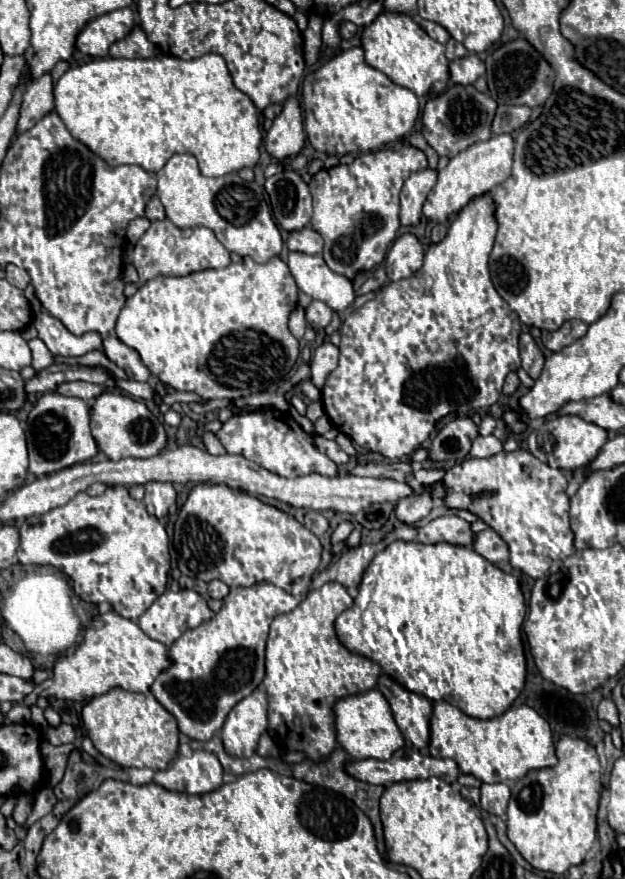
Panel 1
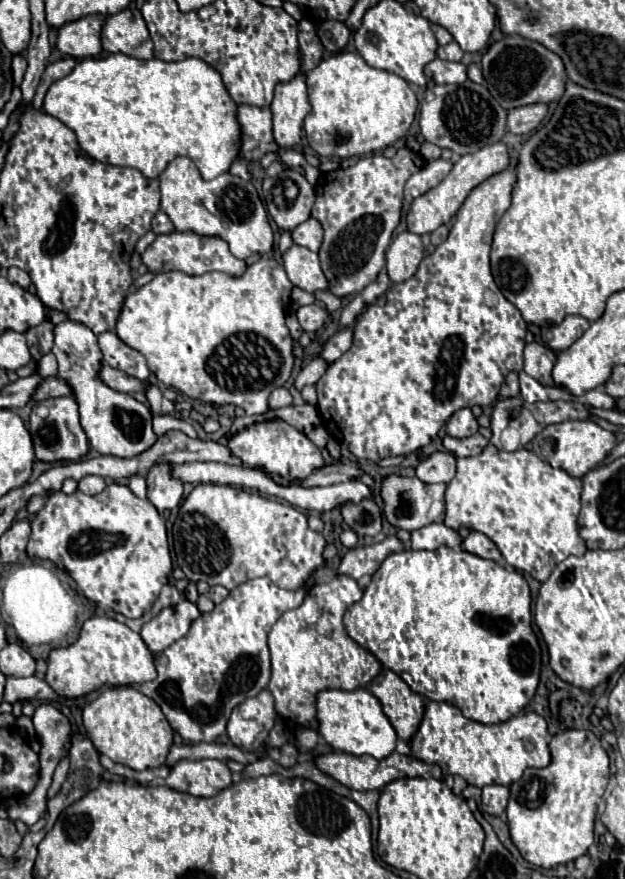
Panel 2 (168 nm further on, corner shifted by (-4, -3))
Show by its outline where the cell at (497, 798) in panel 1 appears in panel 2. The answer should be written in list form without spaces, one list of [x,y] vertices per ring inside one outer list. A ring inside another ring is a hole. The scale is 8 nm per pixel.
[[[488,785],[482,789],[482,809],[490,815],[502,815],[510,799],[510,789],[506,785]]]

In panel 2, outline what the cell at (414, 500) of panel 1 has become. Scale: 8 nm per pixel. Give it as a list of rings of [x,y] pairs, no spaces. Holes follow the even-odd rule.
[[[390,475],[384,479],[382,491],[380,491],[384,499],[384,515],[394,527],[400,527],[406,531],[422,529],[430,523],[440,523],[444,521],[444,489],[446,489],[444,483],[426,485],[418,477]]]

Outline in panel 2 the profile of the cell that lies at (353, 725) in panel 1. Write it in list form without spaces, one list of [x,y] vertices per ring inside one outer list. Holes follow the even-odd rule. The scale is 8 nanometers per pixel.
[[[328,689],[318,693],[318,721],[320,735],[336,749],[350,755],[372,755],[376,759],[388,757],[396,749],[396,731],[382,711],[382,703],[368,689]]]

